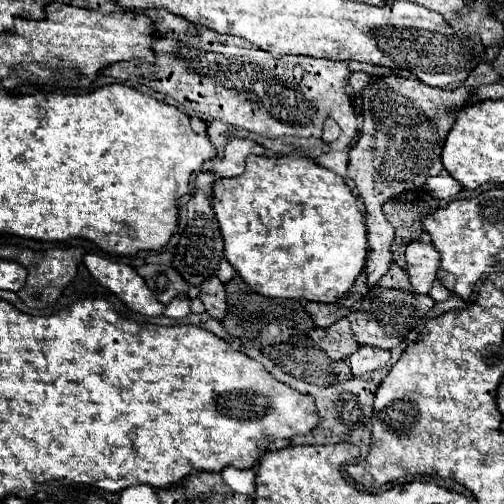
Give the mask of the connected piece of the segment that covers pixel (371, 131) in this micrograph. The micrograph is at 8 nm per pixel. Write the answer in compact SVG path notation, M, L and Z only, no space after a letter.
M386 75L386 77L372 77L368 87L362 93L362 129L358 133L356 143L350 147L348 155L348 177L352 179L360 199L364 201L364 213L366 213L366 225L368 225L368 243L370 243L370 255L366 259L366 271L368 271L368 285L374 285L384 271L388 271L392 263L392 239L394 229L390 223L380 223L380 207L384 201L408 191L408 189L420 189L426 185L428 177L440 175L444 171L442 167L442 149L446 143L446 135L452 129L460 109L464 109L472 99L472 87L456 87L456 89L438 89L430 87L418 79L404 79L400 75Z

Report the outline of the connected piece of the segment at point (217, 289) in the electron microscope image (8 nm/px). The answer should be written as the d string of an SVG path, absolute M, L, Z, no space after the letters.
M216 277L206 279L200 285L200 299L206 307L206 313L218 321L222 321L228 315L228 303L226 303L226 289L224 283Z

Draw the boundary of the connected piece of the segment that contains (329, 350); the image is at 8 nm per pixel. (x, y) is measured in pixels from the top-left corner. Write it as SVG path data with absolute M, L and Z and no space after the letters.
M340 319L334 325L324 329L312 329L310 339L334 361L348 359L358 349L348 319Z

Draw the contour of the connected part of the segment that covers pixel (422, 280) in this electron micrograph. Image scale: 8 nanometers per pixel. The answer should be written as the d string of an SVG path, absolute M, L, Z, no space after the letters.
M412 241L406 247L406 273L416 291L420 293L430 291L436 279L438 265L440 265L440 255L430 243Z

